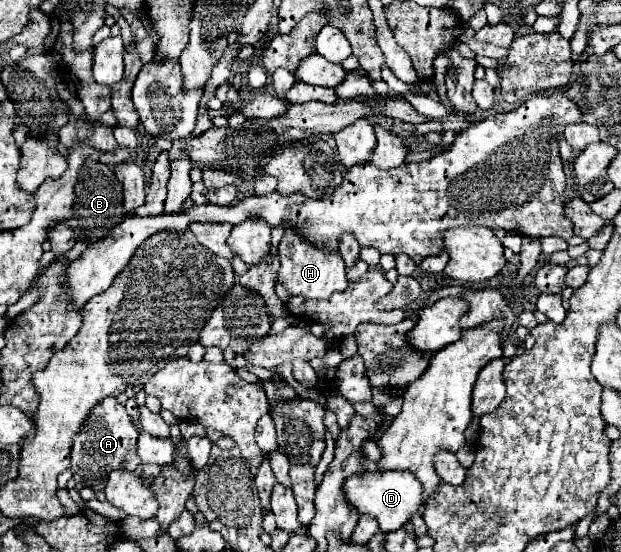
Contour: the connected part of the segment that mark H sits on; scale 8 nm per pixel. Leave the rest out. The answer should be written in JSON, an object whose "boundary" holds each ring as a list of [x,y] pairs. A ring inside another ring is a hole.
{"boundary":[[[287,231],[279,243],[279,261],[281,261],[281,269],[277,281],[285,287],[285,291],[291,297],[299,295],[303,299],[329,299],[331,293],[345,291],[345,287],[349,287],[349,281],[345,277],[343,257],[337,251],[327,253],[313,247],[293,231]]]}

